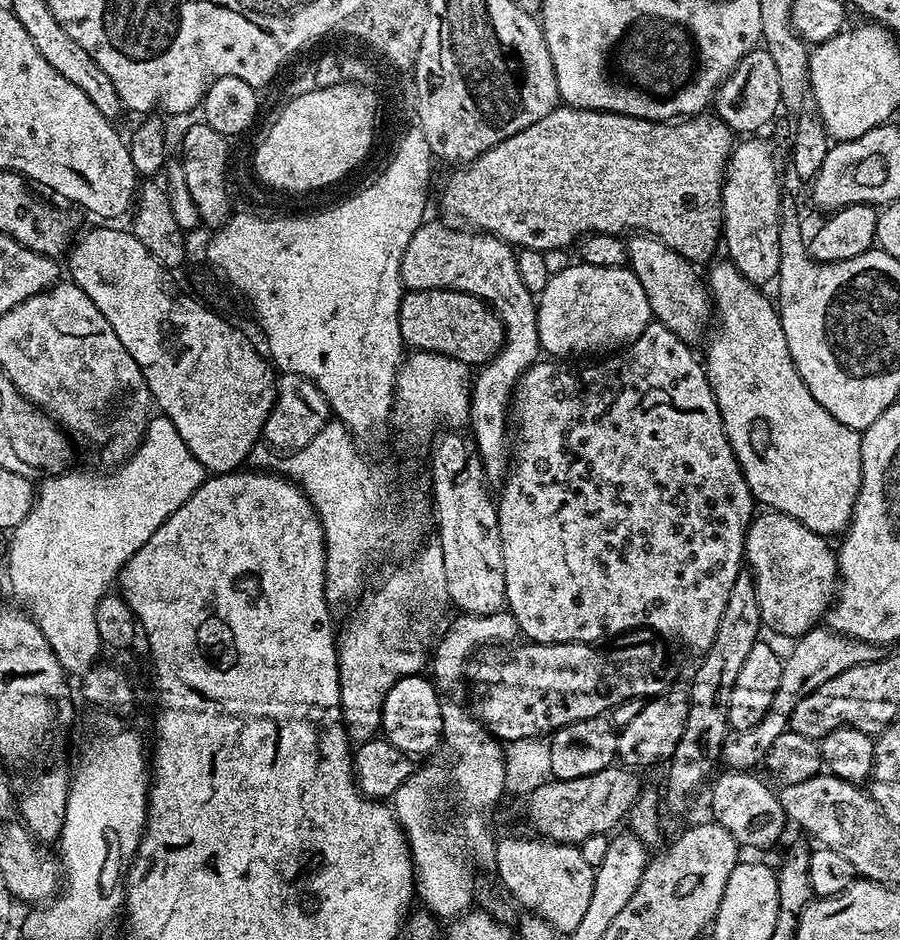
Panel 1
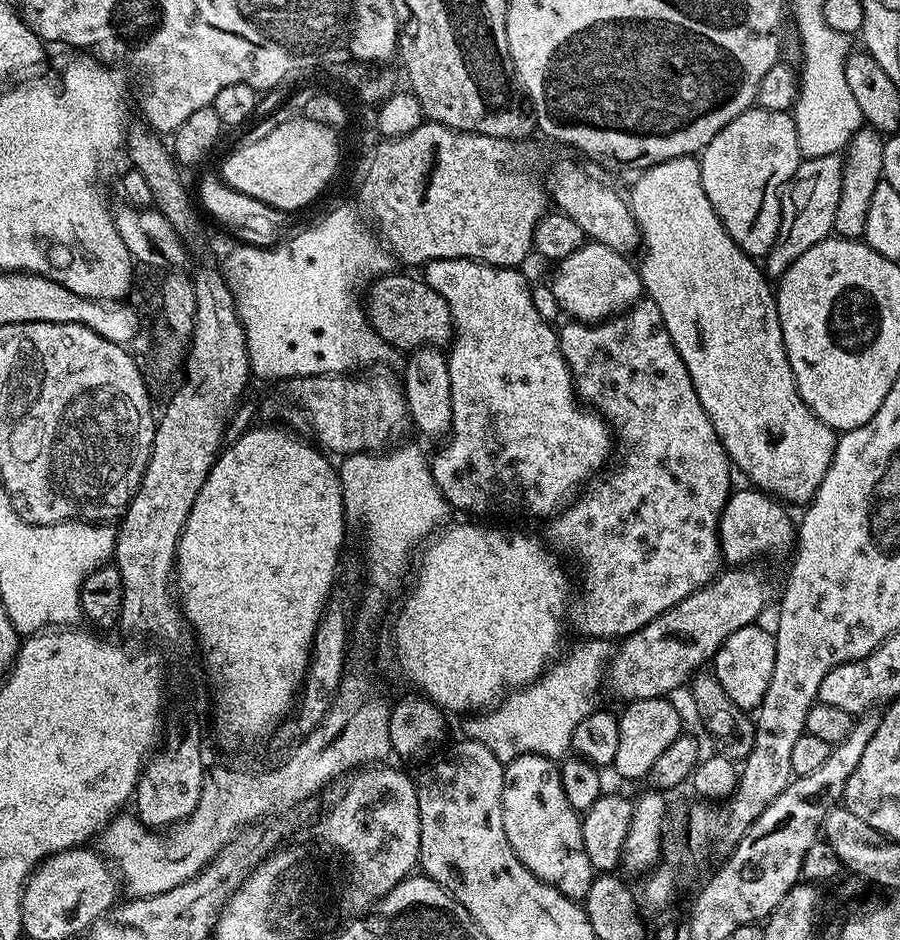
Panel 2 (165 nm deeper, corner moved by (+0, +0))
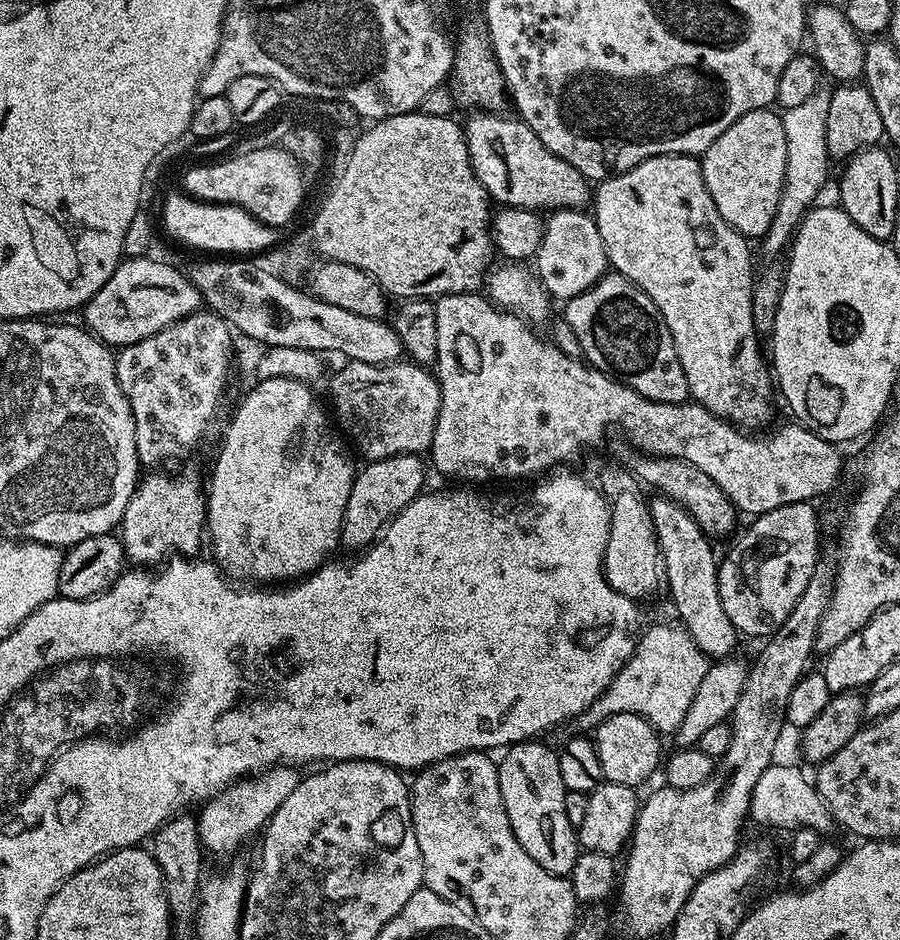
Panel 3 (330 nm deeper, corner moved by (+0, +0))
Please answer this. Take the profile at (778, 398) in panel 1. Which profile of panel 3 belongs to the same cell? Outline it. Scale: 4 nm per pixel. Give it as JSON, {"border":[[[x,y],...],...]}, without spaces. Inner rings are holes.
{"border":[[[652,156],[649,160],[643,160],[638,166],[630,170],[620,172],[616,176],[610,176],[607,180],[601,180],[595,185],[594,199],[590,204],[594,213],[598,234],[605,244],[605,252],[608,255],[608,263],[615,271],[631,282],[637,284],[658,306],[660,317],[666,322],[670,334],[674,338],[674,350],[678,354],[678,362],[682,362],[682,370],[686,374],[688,391],[695,403],[701,404],[706,410],[710,410],[716,416],[730,424],[739,426],[744,430],[760,430],[764,423],[772,416],[772,392],[774,396],[774,376],[770,371],[769,361],[760,353],[760,341],[762,336],[756,331],[754,314],[751,313],[752,288],[754,273],[752,274],[752,252],[748,249],[749,241],[736,232],[718,214],[714,206],[714,198],[706,190],[706,182],[702,178],[700,160],[694,156]]]}

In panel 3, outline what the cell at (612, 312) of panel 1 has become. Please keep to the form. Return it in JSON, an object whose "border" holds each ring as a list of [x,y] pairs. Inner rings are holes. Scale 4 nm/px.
{"border":[[[562,208],[551,211],[547,216],[534,266],[549,297],[567,302],[592,288],[607,273],[608,255],[601,235],[598,234],[596,219],[587,211]]]}

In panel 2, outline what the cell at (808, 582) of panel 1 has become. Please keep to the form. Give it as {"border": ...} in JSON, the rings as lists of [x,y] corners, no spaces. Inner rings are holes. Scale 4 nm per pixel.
{"border":[[[733,491],[726,502],[724,513],[720,516],[720,551],[723,559],[732,566],[756,562],[752,560],[766,555],[767,552],[791,549],[794,544],[794,520],[784,513],[785,505],[766,492],[751,491]]]}

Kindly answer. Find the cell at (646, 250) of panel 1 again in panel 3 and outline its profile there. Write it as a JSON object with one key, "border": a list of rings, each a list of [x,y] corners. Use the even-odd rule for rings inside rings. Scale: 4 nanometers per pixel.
{"border":[[[476,112],[469,116],[472,117],[469,118],[468,124],[463,125],[468,157],[478,182],[482,182],[489,197],[497,205],[533,210],[541,210],[540,208],[555,210],[562,208],[583,209],[589,203],[589,181],[585,180],[583,174],[578,170],[574,170],[574,166],[570,166],[570,162],[566,162],[562,158],[558,158],[558,154],[546,150],[542,138],[538,138],[538,134],[534,130],[530,130],[530,126],[523,120],[519,118],[511,120],[508,114],[490,112]]]}

